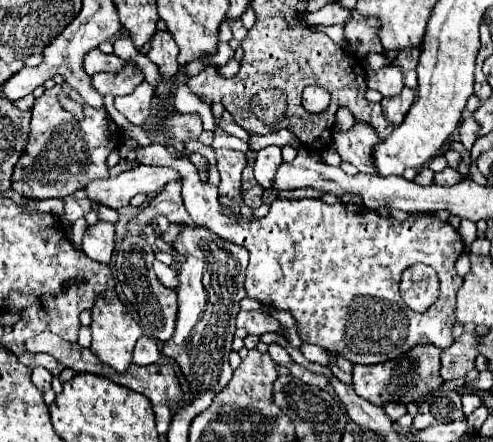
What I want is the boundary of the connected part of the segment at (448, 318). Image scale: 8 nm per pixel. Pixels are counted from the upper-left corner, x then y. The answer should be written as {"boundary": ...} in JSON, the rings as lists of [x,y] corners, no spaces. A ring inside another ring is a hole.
{"boundary":[[[152,142],[148,146],[136,146],[136,160],[140,164],[170,166],[184,176],[182,198],[194,224],[204,226],[222,240],[244,246],[250,252],[244,280],[246,296],[258,300],[264,306],[290,312],[296,322],[298,336],[304,344],[318,344],[326,352],[344,356],[352,364],[380,364],[408,352],[420,342],[432,342],[442,350],[454,342],[450,328],[456,322],[456,292],[462,286],[462,278],[454,272],[454,262],[464,252],[464,242],[448,222],[440,222],[432,214],[422,214],[418,218],[398,222],[394,218],[382,218],[380,214],[376,214],[376,210],[370,210],[366,206],[342,202],[330,206],[318,198],[274,200],[270,204],[270,212],[264,218],[246,222],[244,218],[238,218],[238,212],[236,218],[228,218],[220,212],[218,190],[200,180],[194,164],[188,158],[176,158],[166,150],[166,146]],[[416,262],[432,266],[440,278],[440,296],[426,312],[410,310],[402,302],[402,296],[398,292],[402,272]]]}

